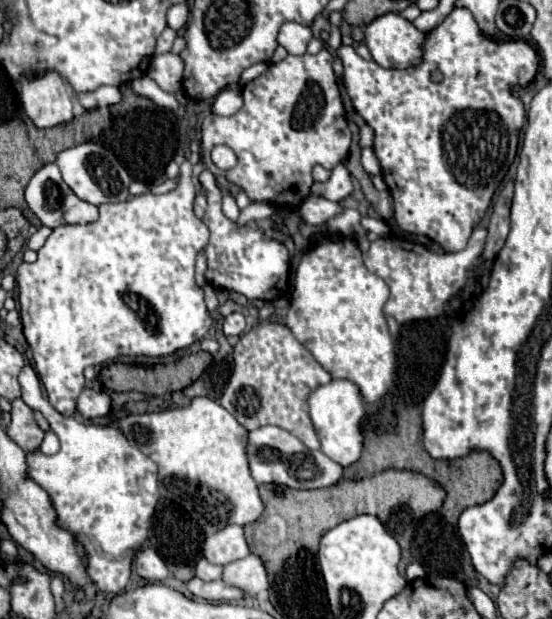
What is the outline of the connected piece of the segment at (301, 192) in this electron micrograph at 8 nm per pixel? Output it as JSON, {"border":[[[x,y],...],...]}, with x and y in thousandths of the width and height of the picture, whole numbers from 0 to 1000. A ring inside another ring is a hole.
{"border":[[[587,78],[572,90],[518,90],[511,100],[493,103],[475,123],[449,132],[438,145],[442,171],[424,187],[391,187],[380,184],[366,197],[366,262],[388,284],[406,284],[413,294],[435,300],[457,326],[467,330],[493,330],[500,336],[536,336],[562,317],[565,300],[565,271],[572,265],[601,275],[605,268],[620,265],[630,252],[638,213],[627,197],[627,178],[620,168],[620,155],[609,136],[609,123],[601,113],[605,90]],[[391,233],[417,236],[428,252],[431,265],[402,278],[380,258],[380,242]]]}

